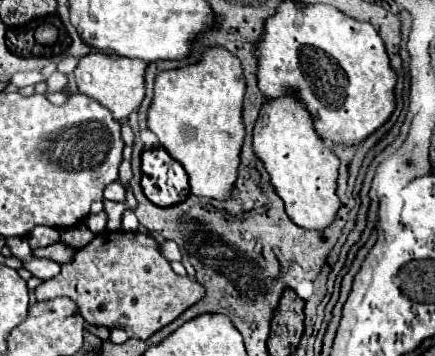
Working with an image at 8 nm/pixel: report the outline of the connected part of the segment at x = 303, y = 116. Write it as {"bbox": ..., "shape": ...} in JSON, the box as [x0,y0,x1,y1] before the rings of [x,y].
{"bbox":[254,94,340,230],"shape":[[[288,94],[268,100],[254,126],[254,152],[264,162],[278,196],[286,204],[286,214],[304,230],[326,230],[336,218],[340,198],[336,196],[338,164],[334,150],[314,130],[310,114],[302,102]]]}

